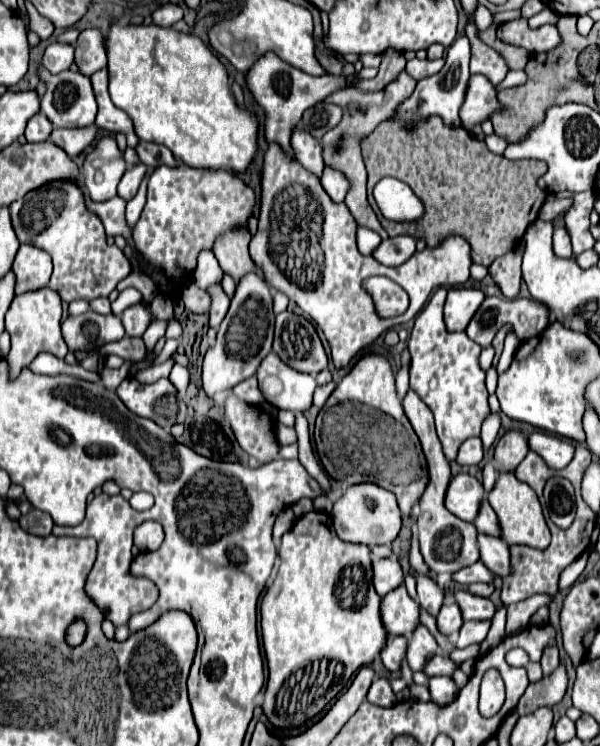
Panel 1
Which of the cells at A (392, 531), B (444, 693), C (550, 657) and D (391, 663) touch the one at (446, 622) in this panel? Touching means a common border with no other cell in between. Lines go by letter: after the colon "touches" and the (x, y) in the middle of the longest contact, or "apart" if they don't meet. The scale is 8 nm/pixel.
A: apart
B: apart
C: apart
D: apart

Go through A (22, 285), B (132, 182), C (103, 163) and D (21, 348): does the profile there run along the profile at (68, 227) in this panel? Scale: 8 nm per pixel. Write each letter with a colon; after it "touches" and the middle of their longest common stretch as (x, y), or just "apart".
A: touches (49, 256)
B: apart
C: touches (83, 188)
D: touches (55, 291)

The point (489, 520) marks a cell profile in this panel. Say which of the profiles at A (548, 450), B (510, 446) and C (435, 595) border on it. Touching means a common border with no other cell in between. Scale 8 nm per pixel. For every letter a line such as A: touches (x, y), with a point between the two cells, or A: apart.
A: apart
B: apart
C: apart

